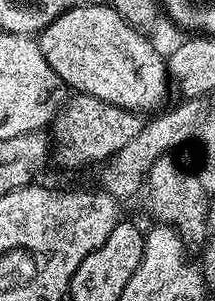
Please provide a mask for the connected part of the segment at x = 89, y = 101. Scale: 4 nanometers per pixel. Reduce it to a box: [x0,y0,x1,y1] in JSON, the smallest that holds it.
[51,93,143,167]

